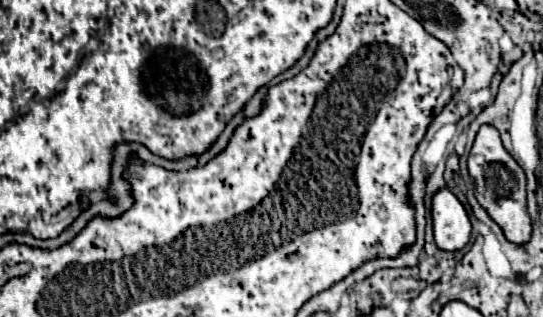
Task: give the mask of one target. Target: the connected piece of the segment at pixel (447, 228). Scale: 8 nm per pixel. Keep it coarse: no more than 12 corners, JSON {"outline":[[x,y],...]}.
{"outline":[[447,190],[433,198],[433,230],[441,250],[461,250],[471,222]]}

